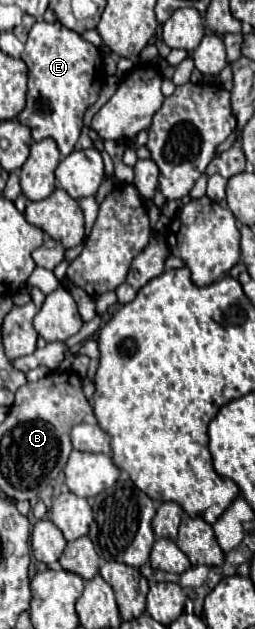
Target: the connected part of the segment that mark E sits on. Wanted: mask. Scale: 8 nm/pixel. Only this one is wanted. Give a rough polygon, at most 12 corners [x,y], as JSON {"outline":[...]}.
{"outline":[[57,20],[29,30],[33,140],[69,156],[105,80],[99,48]]}

